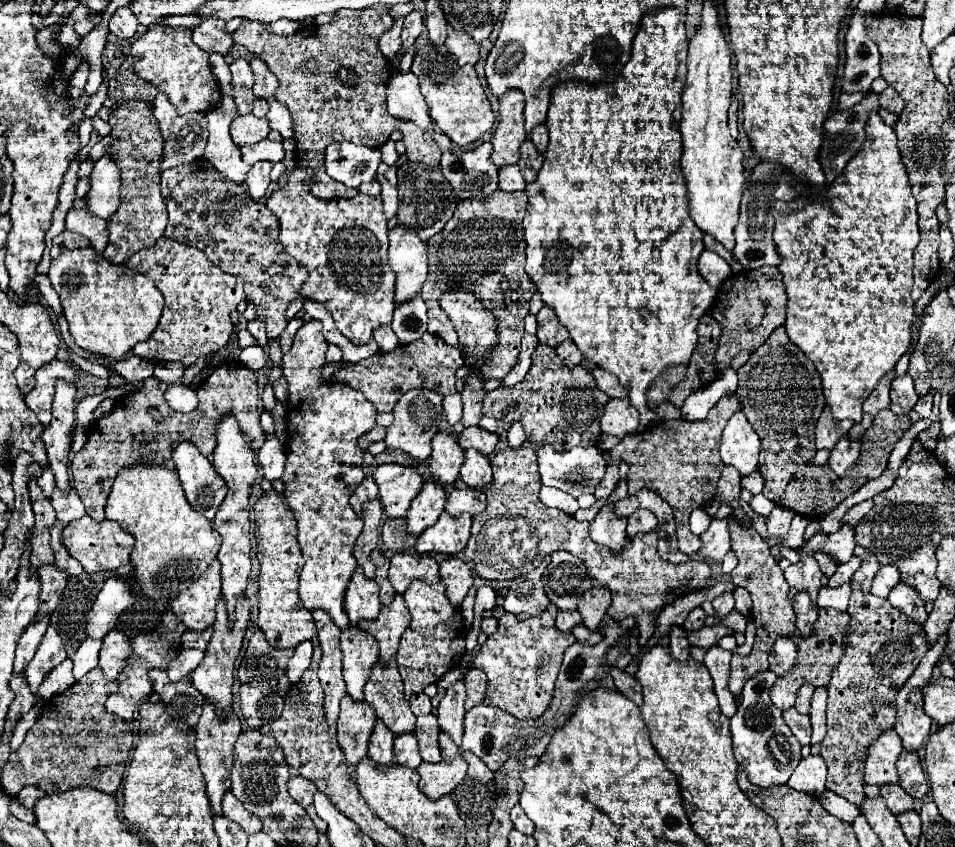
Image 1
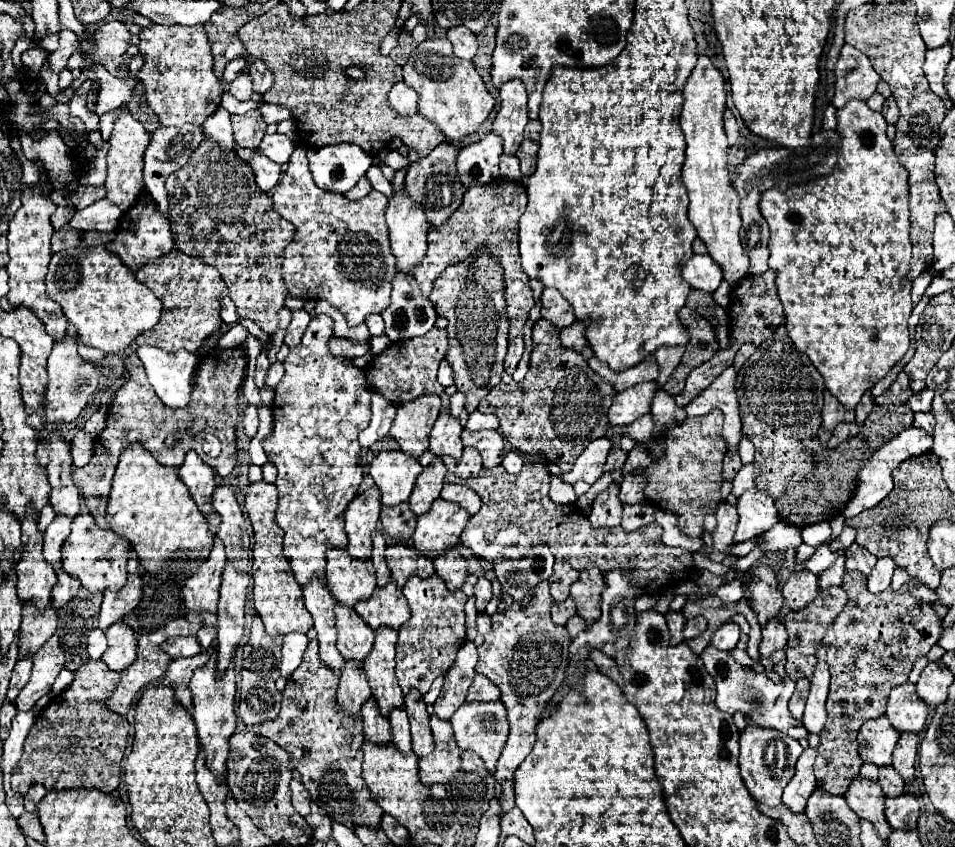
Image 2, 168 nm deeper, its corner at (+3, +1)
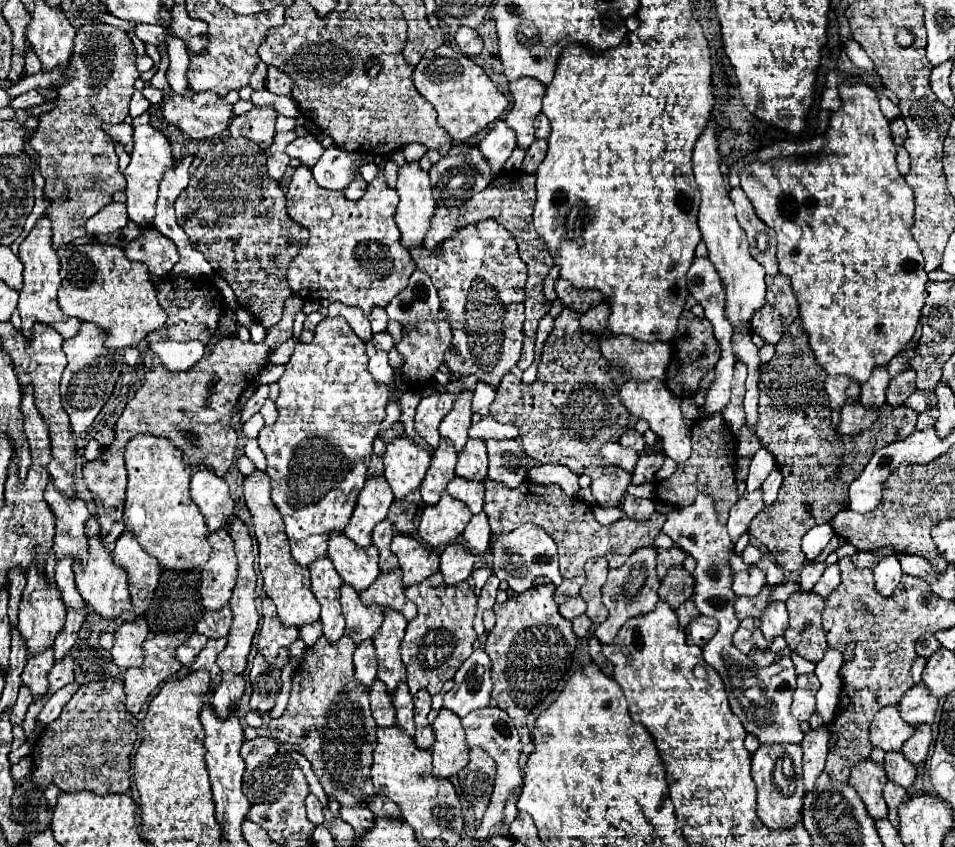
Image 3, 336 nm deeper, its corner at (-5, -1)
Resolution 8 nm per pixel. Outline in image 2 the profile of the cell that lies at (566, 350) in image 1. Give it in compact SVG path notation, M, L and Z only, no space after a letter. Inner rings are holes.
M574 321L570 327L562 329L560 333L560 341L562 341L562 347L568 347L568 349L574 349L574 351L582 351L586 347L586 335L584 335L584 329L586 325L580 323L580 321Z

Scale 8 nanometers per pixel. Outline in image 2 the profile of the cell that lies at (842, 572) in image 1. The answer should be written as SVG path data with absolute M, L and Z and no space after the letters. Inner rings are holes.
M842 555L818 577L818 587L820 589L828 589L832 585L842 585L842 577L844 577L844 559Z

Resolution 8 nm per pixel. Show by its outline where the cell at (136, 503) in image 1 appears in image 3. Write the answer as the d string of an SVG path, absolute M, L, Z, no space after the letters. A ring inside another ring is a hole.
M136 435L124 451L126 457L126 469L128 469L128 489L126 489L126 505L124 505L124 525L126 531L134 533L142 549L156 557L158 563L164 569L172 571L190 571L190 569L202 569L202 565L208 561L212 549L208 543L208 527L200 513L200 509L194 505L188 493L192 467L182 463L182 453L178 447L174 447L168 439L154 437L154 435Z

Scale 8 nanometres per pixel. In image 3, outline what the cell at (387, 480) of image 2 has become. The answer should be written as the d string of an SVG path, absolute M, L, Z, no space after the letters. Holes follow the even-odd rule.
M396 439L386 445L384 477L390 483L396 501L416 491L430 467L430 455L408 439Z

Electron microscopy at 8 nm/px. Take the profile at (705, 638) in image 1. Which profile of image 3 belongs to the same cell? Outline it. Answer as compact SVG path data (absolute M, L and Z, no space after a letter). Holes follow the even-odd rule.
M744 619L744 621L740 623L740 627L738 627L738 631L736 631L734 637L732 637L732 643L734 643L742 653L750 653L752 647L754 647L754 643L752 643L752 639L750 639L754 627L756 627L754 619Z

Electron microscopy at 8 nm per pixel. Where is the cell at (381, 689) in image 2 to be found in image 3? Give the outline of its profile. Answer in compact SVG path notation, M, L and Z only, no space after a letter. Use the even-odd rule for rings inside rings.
M386 609L382 629L374 635L374 647L378 657L378 679L386 683L388 693L394 695L396 687L406 681L406 667L400 659L400 643L404 639L408 621L402 613Z

